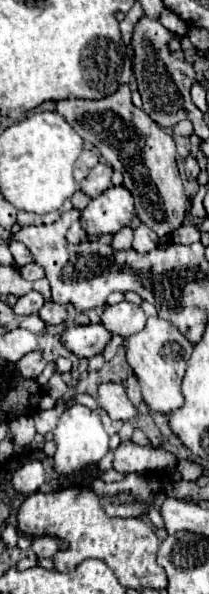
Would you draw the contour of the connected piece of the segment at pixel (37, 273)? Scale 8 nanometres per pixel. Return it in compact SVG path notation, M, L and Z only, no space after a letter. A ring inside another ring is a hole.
M30 263L20 269L20 275L26 279L41 279L45 277L45 272L36 263Z

